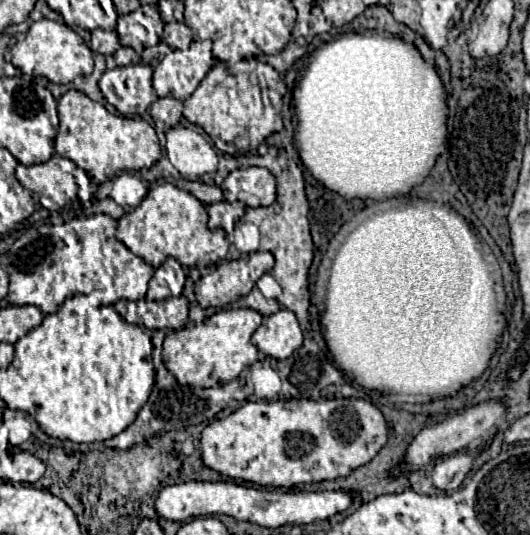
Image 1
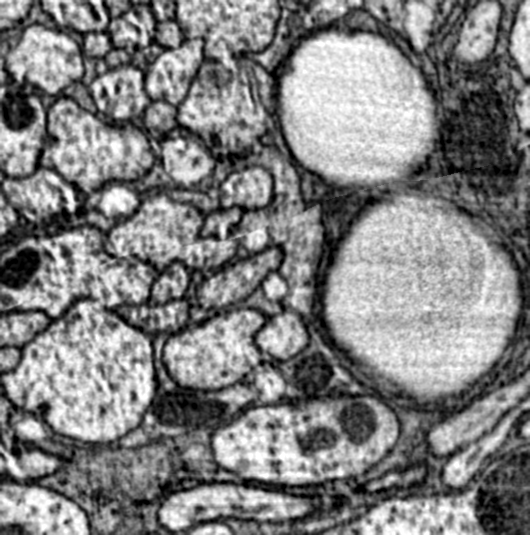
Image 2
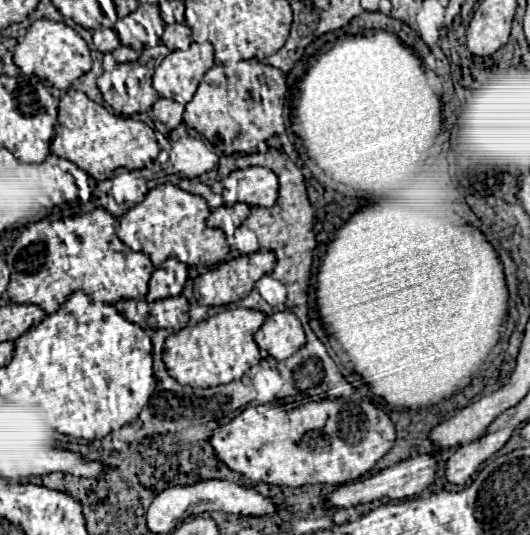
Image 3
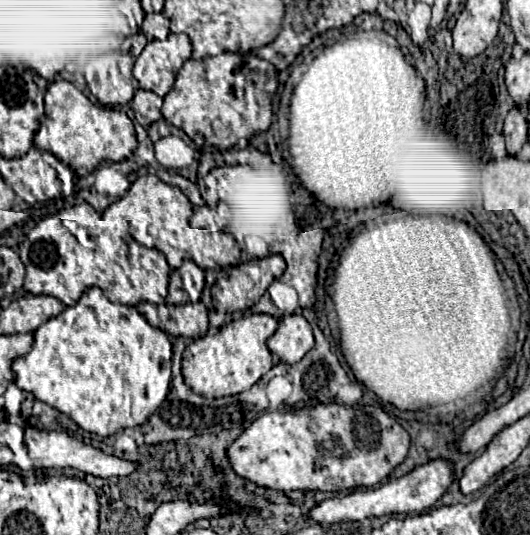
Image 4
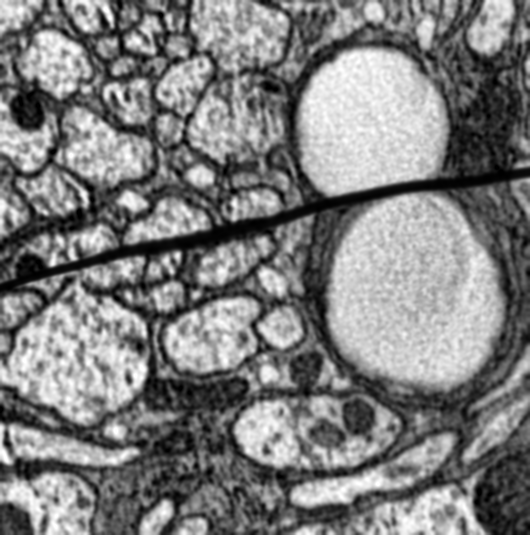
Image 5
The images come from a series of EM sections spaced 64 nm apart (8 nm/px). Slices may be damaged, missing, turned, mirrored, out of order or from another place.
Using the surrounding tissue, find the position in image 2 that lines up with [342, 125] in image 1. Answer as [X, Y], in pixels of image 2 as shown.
[331, 121]

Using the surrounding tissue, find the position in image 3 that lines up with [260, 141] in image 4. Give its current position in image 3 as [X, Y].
[277, 143]

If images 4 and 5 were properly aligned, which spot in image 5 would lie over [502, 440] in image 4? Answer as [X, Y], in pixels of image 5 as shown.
[493, 418]

